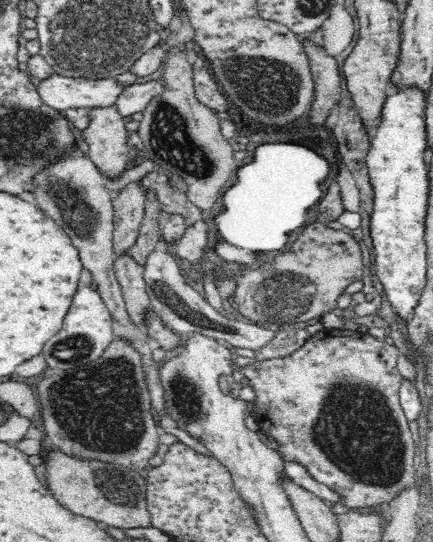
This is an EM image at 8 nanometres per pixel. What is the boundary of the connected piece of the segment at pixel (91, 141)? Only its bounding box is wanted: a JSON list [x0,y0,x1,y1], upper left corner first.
[82,104,131,176]

